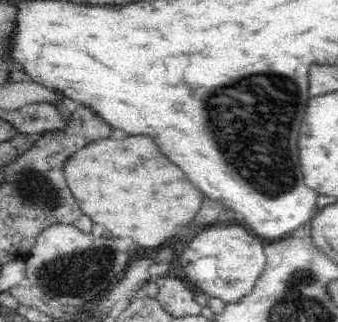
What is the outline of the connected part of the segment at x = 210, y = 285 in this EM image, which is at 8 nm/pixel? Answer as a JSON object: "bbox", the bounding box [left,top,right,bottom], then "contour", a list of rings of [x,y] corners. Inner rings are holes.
{"bbox":[176,224,266,305],"contour":[[[232,224],[224,228],[210,227],[202,231],[188,249],[181,251],[176,269],[188,277],[188,282],[209,297],[217,297],[226,305],[244,297],[255,286],[266,266],[265,247],[244,226]]]}

